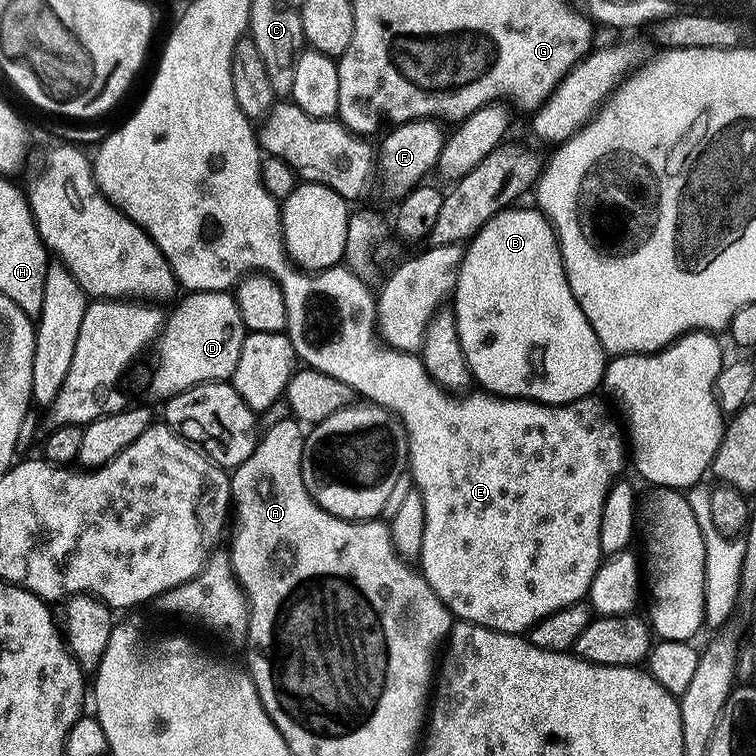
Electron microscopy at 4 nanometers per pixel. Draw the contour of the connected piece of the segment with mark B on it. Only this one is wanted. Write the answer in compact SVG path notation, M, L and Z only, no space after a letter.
M513 206L499 212L497 216L490 218L482 225L471 240L467 241L464 256L460 260L460 273L454 289L454 301L456 300L454 311L458 326L458 338L462 342L462 350L466 354L468 371L471 372L473 381L483 391L491 392L494 396L514 396L521 400L537 400L539 404L569 404L583 396L593 395L601 387L604 379L606 353L600 344L598 334L594 334L586 314L582 314L582 306L576 301L570 290L570 282L564 273L560 244L556 240L556 232L552 228L552 224L544 217L543 212L535 207L520 207Z

